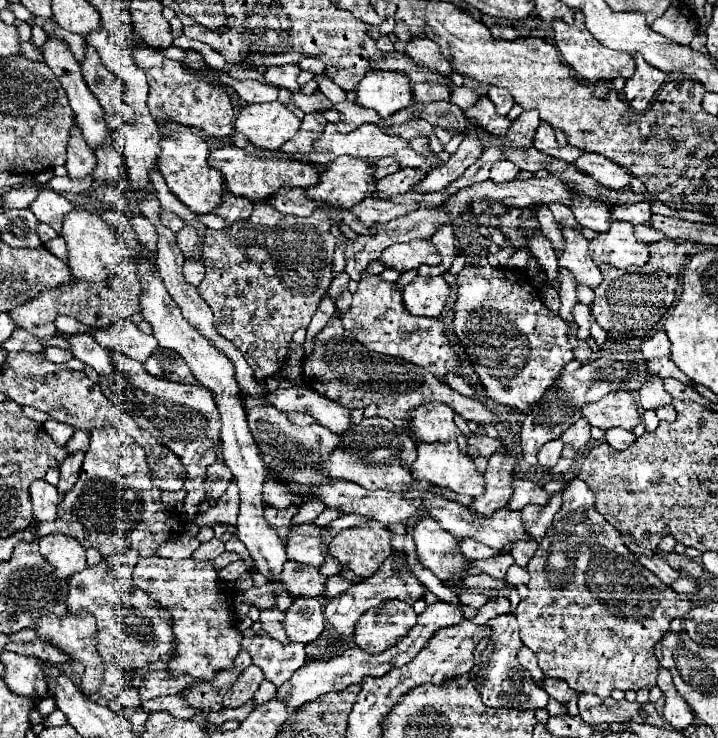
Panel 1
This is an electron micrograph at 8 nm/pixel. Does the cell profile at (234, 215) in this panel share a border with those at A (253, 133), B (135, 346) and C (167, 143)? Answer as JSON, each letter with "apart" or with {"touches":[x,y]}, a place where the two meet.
{"A":"apart","B":"apart","C":{"touches":[220,203]}}

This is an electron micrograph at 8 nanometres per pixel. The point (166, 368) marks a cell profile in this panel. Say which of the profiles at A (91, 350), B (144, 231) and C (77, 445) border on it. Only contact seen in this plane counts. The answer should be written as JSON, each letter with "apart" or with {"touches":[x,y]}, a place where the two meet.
{"A":"apart","B":"apart","C":"apart"}

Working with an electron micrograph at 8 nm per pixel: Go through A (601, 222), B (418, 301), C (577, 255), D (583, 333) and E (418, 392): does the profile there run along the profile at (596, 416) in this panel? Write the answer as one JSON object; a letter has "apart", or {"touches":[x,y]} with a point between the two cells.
{"A":"apart","B":"apart","C":"apart","D":"apart","E":"apart"}

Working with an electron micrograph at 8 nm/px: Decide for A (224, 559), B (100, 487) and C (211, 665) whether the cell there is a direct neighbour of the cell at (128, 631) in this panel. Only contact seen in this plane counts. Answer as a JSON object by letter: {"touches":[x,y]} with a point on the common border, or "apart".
{"A":"apart","B":{"touches":[114,555]},"C":{"touches":[171,627]}}

